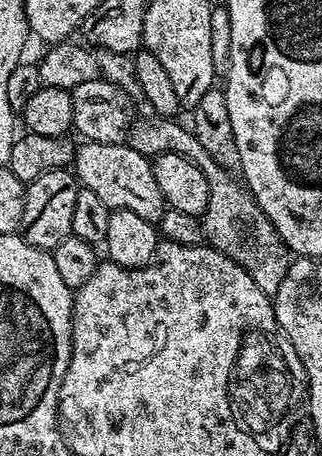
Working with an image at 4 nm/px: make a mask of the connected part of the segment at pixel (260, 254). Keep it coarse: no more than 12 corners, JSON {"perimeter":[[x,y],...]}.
{"perimeter":[[173,117],[130,122],[129,147],[203,169],[205,243],[276,295],[291,252],[230,168]]}

